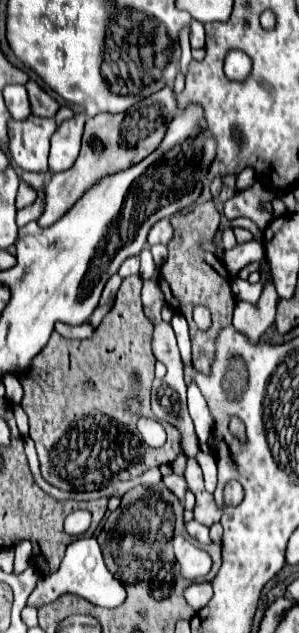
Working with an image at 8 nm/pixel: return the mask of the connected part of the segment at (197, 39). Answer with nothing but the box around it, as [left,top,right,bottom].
[191,20,205,48]

